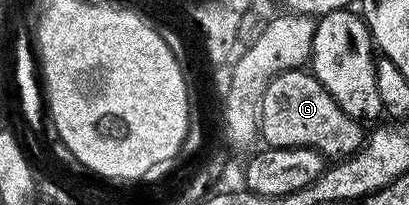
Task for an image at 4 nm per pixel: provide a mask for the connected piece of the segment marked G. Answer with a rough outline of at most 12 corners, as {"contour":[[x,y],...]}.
{"contour":[[307,69],[284,70],[258,115],[263,145],[349,158],[366,130]]}

